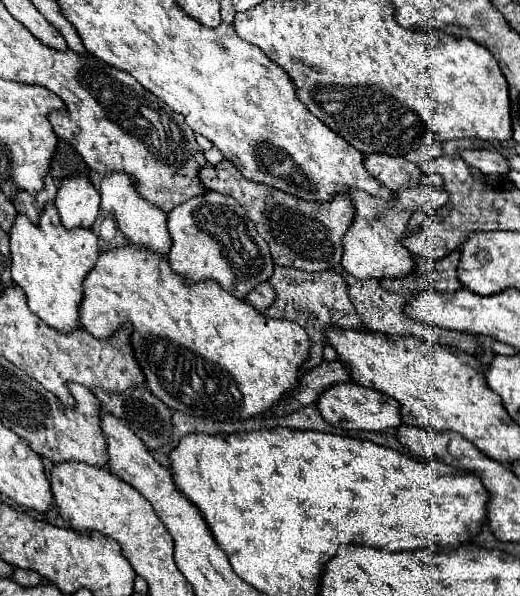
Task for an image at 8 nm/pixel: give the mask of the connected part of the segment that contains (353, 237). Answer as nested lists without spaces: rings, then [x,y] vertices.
[[[436,185],[398,191],[392,201],[382,201],[362,191],[352,191],[350,199],[356,207],[356,219],[344,237],[342,269],[358,279],[396,279],[410,275],[414,271],[414,261],[410,251],[402,245],[402,239],[408,233],[408,219],[414,211],[436,211],[448,203],[446,189]]]

